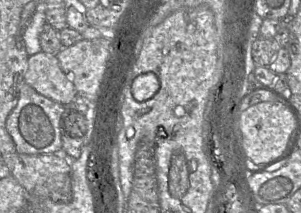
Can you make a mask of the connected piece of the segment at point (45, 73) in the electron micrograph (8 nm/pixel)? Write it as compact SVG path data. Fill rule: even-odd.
M43 51L28 57L24 82L39 94L62 105L70 103L77 93L57 56Z

